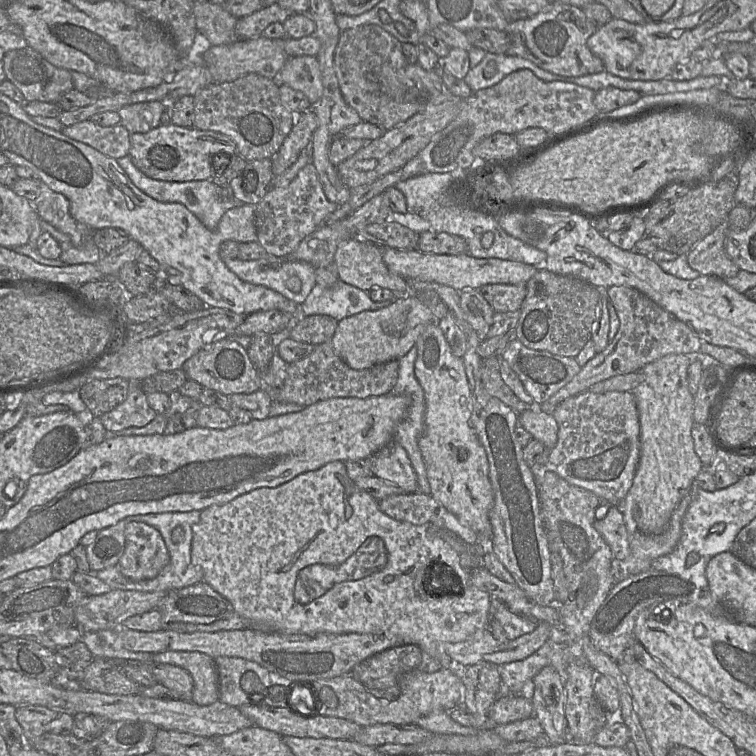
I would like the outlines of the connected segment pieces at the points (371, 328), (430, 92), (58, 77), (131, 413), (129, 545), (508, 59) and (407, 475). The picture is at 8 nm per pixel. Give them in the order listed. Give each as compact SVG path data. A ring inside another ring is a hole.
M415 294L396 297L387 307L375 311L362 311L338 322L331 338L334 352L355 370L364 370L403 357L415 345L426 326L434 322L433 315Z
M365 24L342 31L334 51L334 68L346 103L363 121L375 124L383 131L395 128L412 116L454 98L436 70L425 70L417 62L409 63L402 52L402 44L378 25Z
M29 46L5 52L2 61L6 79L12 82L28 101L57 103L61 95L74 89L72 73L69 70L52 65Z
M132 384L126 399L100 416L107 432L117 433L131 427L141 428L150 423L158 413L149 406L146 395L140 386Z
M132 521L125 527L125 550L118 562L121 573L133 580L155 578L170 562L160 532L144 523Z
M487 52L477 66L470 68L464 81L472 92L476 92L496 85L514 71L520 69L537 71L536 66L535 63L523 57Z
M395 440L380 449L370 457L372 461L373 474L387 483L400 487L405 493L416 493L418 491L417 476L406 450Z

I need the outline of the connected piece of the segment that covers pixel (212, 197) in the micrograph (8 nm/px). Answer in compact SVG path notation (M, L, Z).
M130 155L117 159L117 162L133 184L145 194L160 202L176 202L183 204L207 229L211 231L217 228L220 219L228 210L244 204L234 198L232 194L228 198L218 196L218 185L215 184L212 179L187 182L157 180L150 178L141 172L134 165Z

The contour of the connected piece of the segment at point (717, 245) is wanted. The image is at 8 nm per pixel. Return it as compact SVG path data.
M726 220L698 242L687 253L689 266L701 275L717 276L721 279L735 276L740 269L725 250L728 230Z

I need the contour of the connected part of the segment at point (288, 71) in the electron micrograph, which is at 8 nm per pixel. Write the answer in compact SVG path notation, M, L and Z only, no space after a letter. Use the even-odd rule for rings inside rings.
M316 56L289 58L274 80L304 93L312 107L320 100L323 93L320 67Z

